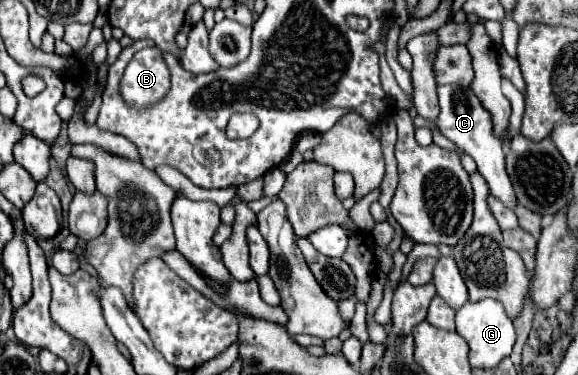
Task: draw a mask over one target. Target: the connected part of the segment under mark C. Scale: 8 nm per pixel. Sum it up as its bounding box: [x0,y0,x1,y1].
[436,85,516,209]

